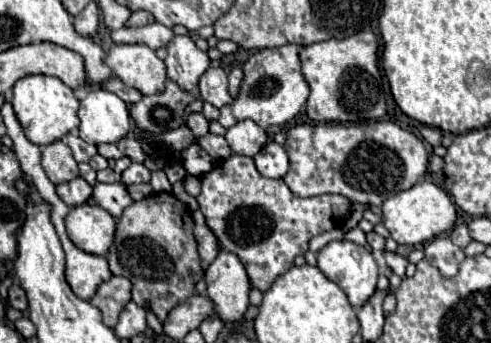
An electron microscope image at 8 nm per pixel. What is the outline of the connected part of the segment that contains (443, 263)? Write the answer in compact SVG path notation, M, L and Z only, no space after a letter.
M437 237L425 245L425 259L435 269L439 269L445 279L453 279L465 259L465 253L457 249L457 245L449 241L449 237Z

